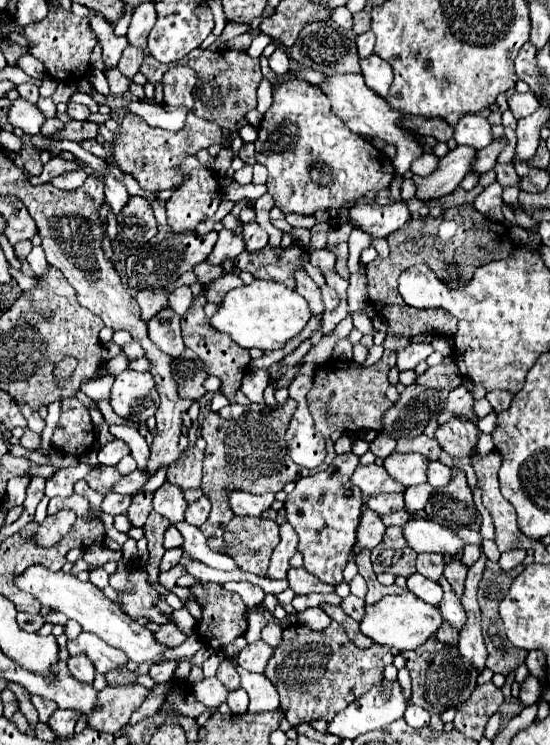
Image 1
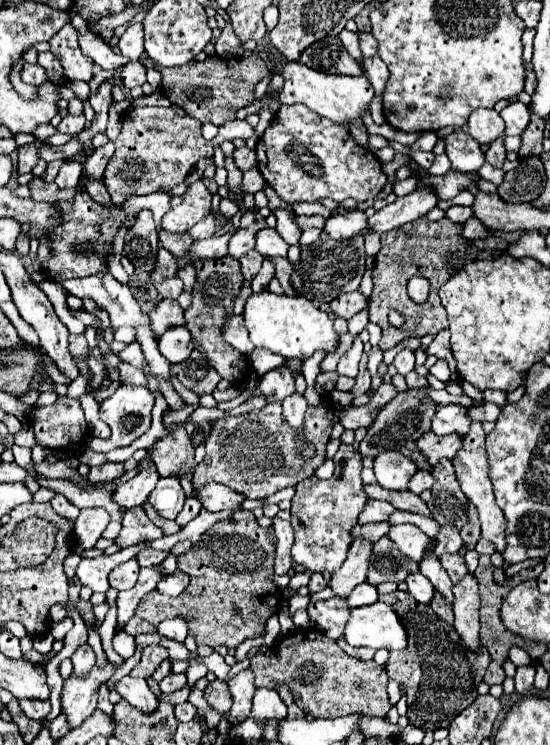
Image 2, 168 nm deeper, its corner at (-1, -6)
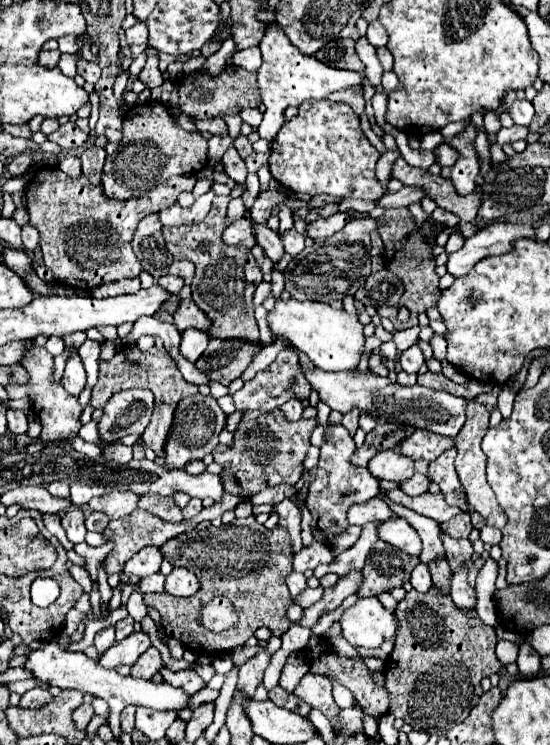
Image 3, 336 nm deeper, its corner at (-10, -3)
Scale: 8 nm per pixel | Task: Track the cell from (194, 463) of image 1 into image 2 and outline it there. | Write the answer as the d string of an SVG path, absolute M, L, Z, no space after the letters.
M175 423L173 433L157 441L149 451L151 459L157 465L161 477L181 477L195 469L195 447L191 447L191 437L185 429Z

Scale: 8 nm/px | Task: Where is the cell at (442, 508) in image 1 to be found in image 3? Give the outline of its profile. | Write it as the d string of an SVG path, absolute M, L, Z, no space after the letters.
M456 448L446 450L436 462L430 462L430 478L436 482L446 496L448 504L458 506L460 510L468 510L468 502L464 498L464 488L458 480L456 468L454 468L454 458L456 458Z

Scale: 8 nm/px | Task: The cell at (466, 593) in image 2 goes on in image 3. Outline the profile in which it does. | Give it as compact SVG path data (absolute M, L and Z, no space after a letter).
M462 564L452 572L450 578L450 596L460 610L472 610L476 606L476 592L468 584L468 566Z

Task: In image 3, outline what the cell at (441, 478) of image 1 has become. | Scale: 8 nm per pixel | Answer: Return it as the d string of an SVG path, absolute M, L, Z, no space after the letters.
M414 474L410 480L404 480L404 484L400 484L400 490L408 496L420 496L428 490L430 480L424 478L424 474Z

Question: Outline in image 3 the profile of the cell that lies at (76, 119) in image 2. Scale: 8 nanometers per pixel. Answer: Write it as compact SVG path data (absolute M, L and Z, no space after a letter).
M66 122L56 132L48 134L48 140L50 142L56 142L64 150L74 150L74 148L82 148L86 144L88 134L84 134L74 122Z

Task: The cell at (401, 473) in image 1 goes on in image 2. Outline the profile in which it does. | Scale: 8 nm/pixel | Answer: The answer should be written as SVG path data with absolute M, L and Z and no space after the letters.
M385 451L383 455L375 457L373 471L375 471L377 483L383 489L405 491L407 483L411 481L411 475L415 475L417 471L417 465L401 451Z

